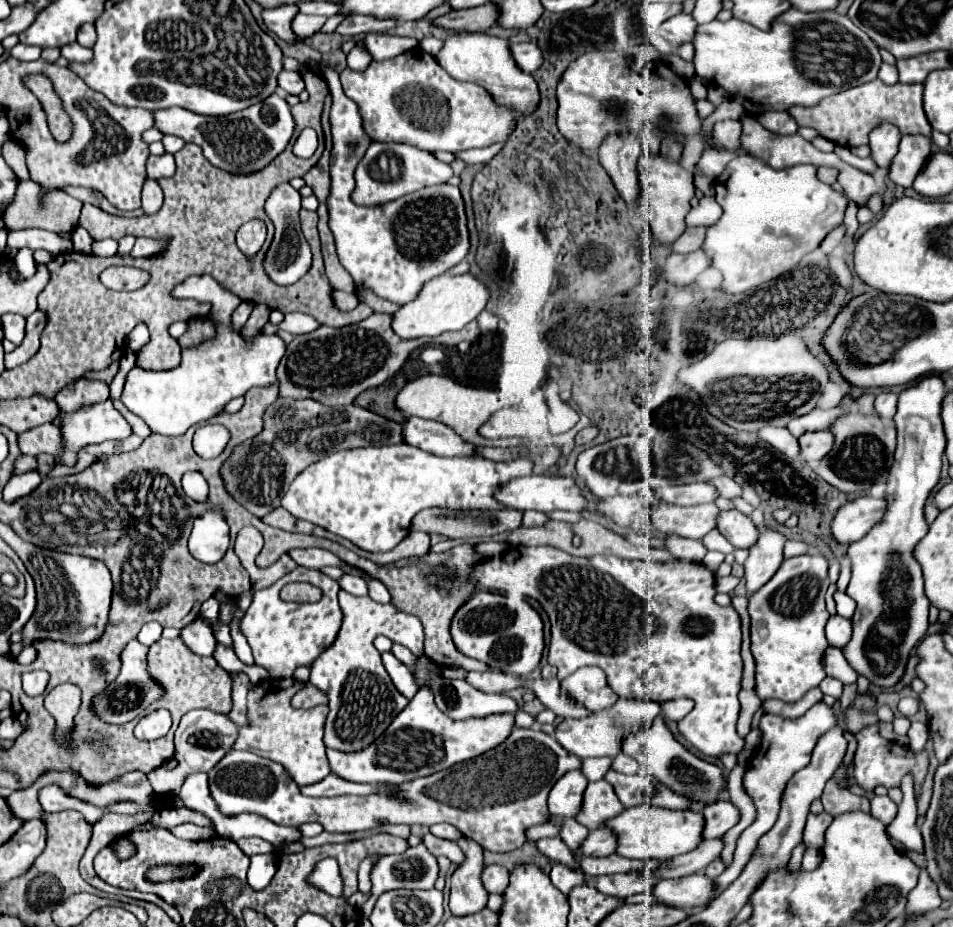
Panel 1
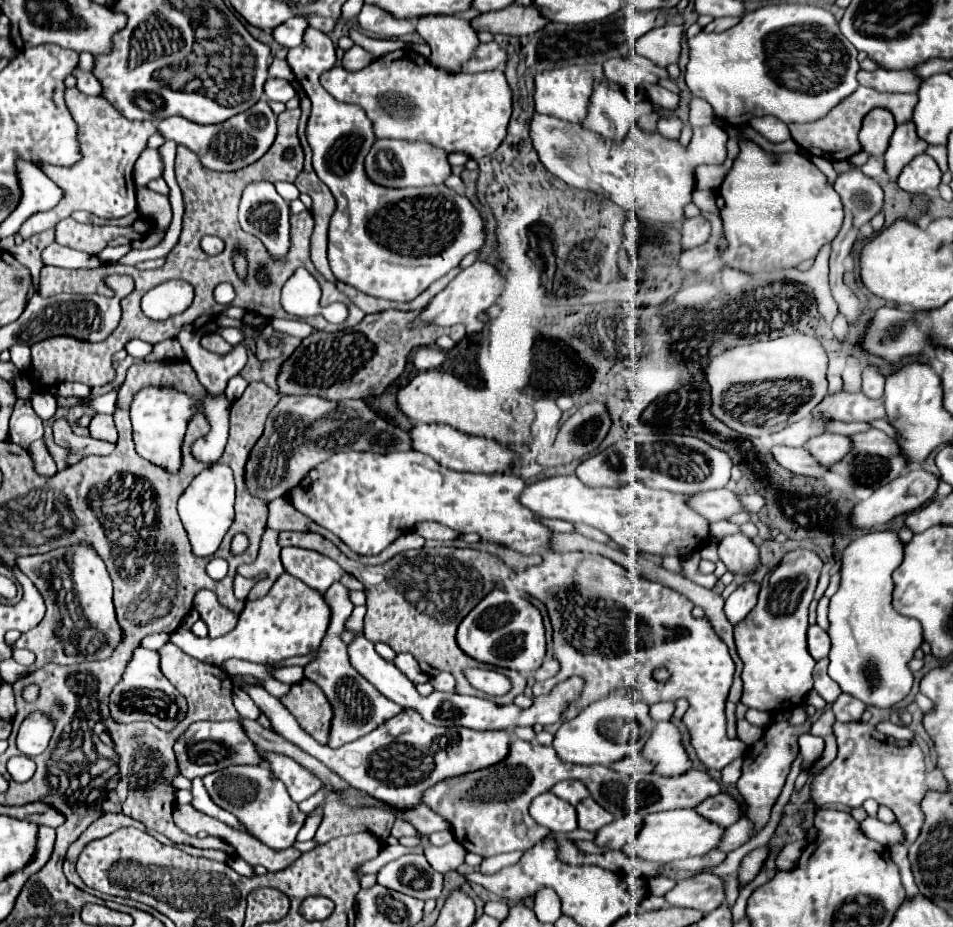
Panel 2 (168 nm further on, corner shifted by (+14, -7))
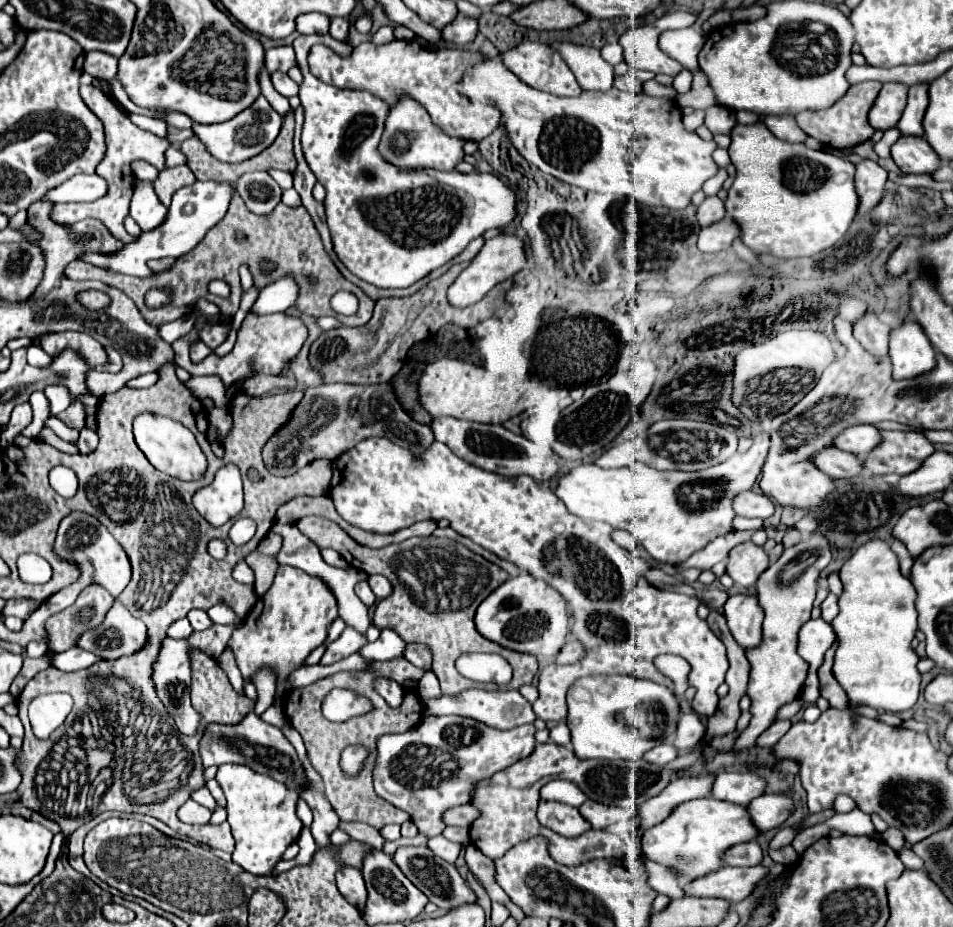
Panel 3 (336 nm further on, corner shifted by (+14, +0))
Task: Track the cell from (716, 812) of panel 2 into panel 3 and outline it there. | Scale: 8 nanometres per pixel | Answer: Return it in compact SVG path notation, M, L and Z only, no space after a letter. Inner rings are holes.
M718 773L712 785L712 797L746 807L750 799L764 793L764 779L752 773Z

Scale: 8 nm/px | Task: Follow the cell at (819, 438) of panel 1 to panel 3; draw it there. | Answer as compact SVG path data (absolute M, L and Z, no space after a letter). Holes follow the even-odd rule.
M854 425L854 427L846 427L846 431L838 433L838 437L834 439L832 445L864 457L870 449L874 449L874 445L880 443L878 435L880 435L880 431L872 425Z

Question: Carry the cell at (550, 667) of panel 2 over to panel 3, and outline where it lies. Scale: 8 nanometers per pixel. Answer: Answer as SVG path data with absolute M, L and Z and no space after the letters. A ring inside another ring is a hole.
M568 635L568 639L566 639L560 655L556 655L554 663L556 663L556 665L570 665L570 663L576 663L582 655L584 655L582 645L580 645L572 635Z

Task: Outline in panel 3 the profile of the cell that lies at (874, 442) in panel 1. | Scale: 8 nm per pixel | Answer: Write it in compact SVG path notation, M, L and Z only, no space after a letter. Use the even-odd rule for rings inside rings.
M882 431L882 441L862 459L864 469L874 475L908 475L934 453L932 443L914 431Z

